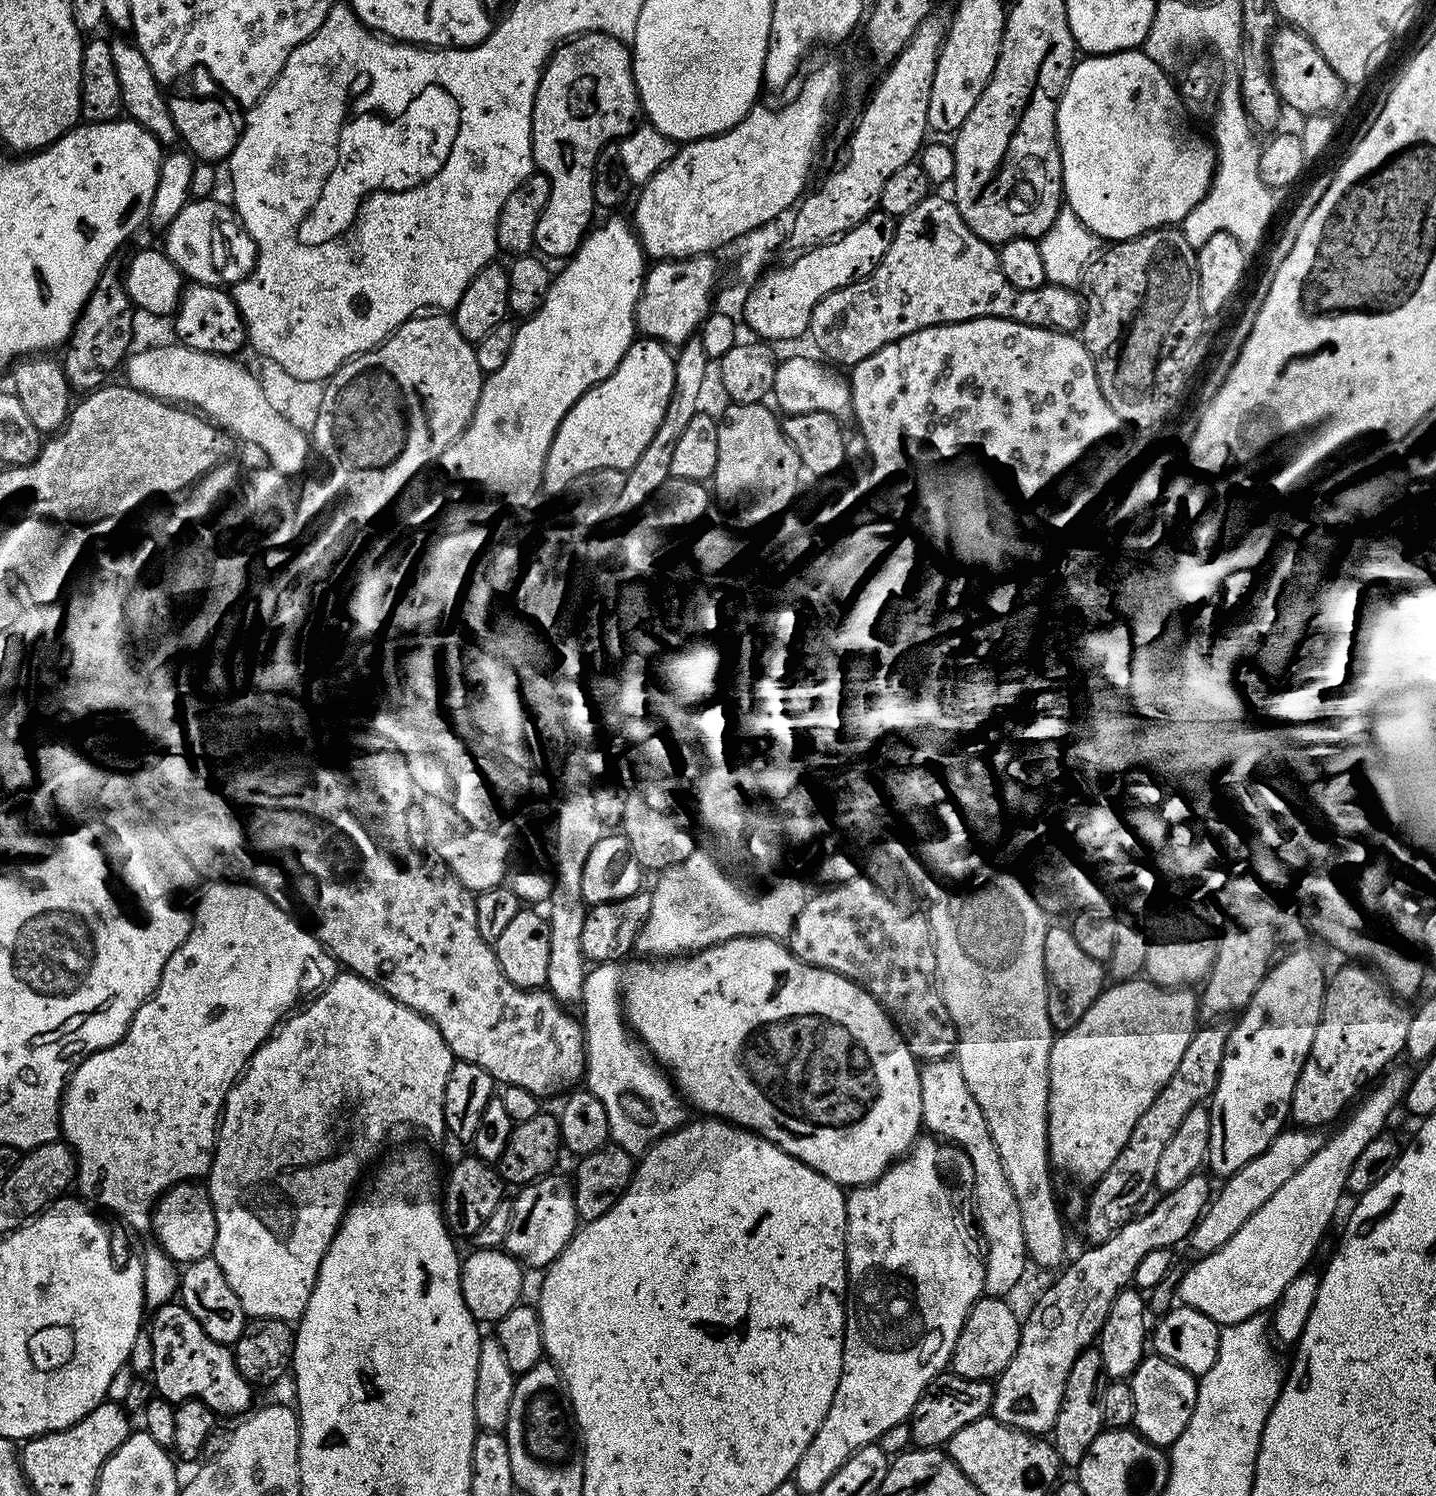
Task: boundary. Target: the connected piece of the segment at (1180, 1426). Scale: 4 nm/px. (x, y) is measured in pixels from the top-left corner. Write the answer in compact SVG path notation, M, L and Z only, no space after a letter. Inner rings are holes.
M1148 1354L1134 1370L1130 1383L1134 1390L1132 1424L1135 1431L1159 1448L1167 1449L1179 1438L1182 1430L1186 1430L1186 1422L1190 1422L1190 1414L1194 1414L1198 1398L1197 1377L1191 1376L1186 1370L1182 1370L1182 1366L1166 1358Z

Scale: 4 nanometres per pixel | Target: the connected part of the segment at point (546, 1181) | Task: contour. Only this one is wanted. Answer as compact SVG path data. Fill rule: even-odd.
M549 1174L533 1184L525 1184L512 1200L510 1230L506 1230L506 1242L503 1249L525 1269L547 1269L549 1264L562 1254L562 1250L571 1242L572 1235L578 1230L578 1217L574 1206L574 1194L571 1183L557 1174Z

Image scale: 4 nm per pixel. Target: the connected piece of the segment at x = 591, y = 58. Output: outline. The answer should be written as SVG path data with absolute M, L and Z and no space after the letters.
M585 32L561 43L553 51L532 107L532 162L552 183L550 198L538 227L534 229L534 248L541 257L553 256L559 262L567 261L580 248L593 227L592 210L597 207L593 176L596 160L608 144L619 141L635 131L641 119L640 92L632 73L632 54L629 45L615 40L607 32Z

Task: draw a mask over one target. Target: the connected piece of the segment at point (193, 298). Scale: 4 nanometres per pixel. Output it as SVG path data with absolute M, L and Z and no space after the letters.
M189 283L180 295L180 306L174 313L175 320L175 339L179 343L215 356L235 357L236 351L245 347L248 339L248 325L245 324L231 291L214 284Z

